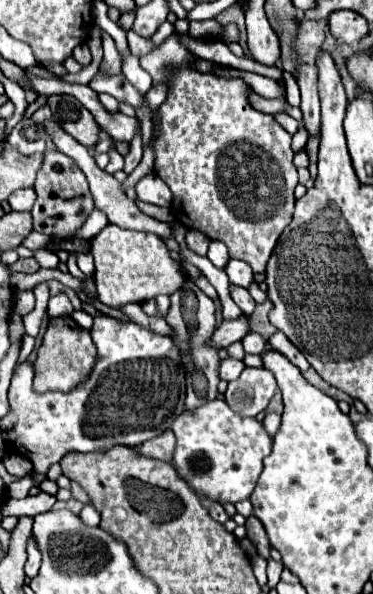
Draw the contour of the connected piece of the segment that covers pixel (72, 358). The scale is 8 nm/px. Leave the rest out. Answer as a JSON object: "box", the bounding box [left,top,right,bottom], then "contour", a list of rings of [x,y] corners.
{"box":[34,319,96,391],"contour":[[[50,319],[48,329],[42,339],[42,345],[38,349],[38,357],[36,357],[34,385],[40,391],[74,389],[80,381],[84,381],[84,377],[88,377],[88,369],[92,367],[94,357],[96,357],[96,347],[92,343],[90,331],[78,327],[76,323],[64,323],[62,319]]]}

